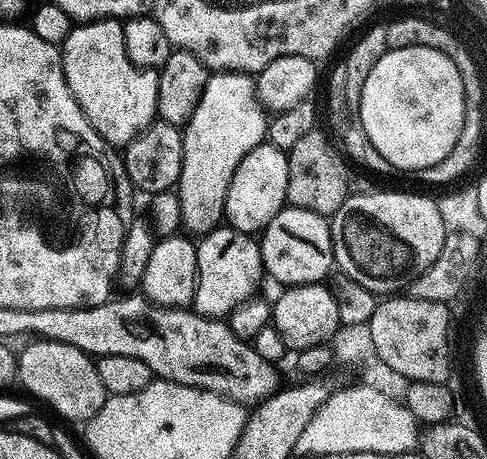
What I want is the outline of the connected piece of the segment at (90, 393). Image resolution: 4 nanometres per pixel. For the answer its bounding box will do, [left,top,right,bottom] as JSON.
[18,338,106,421]

